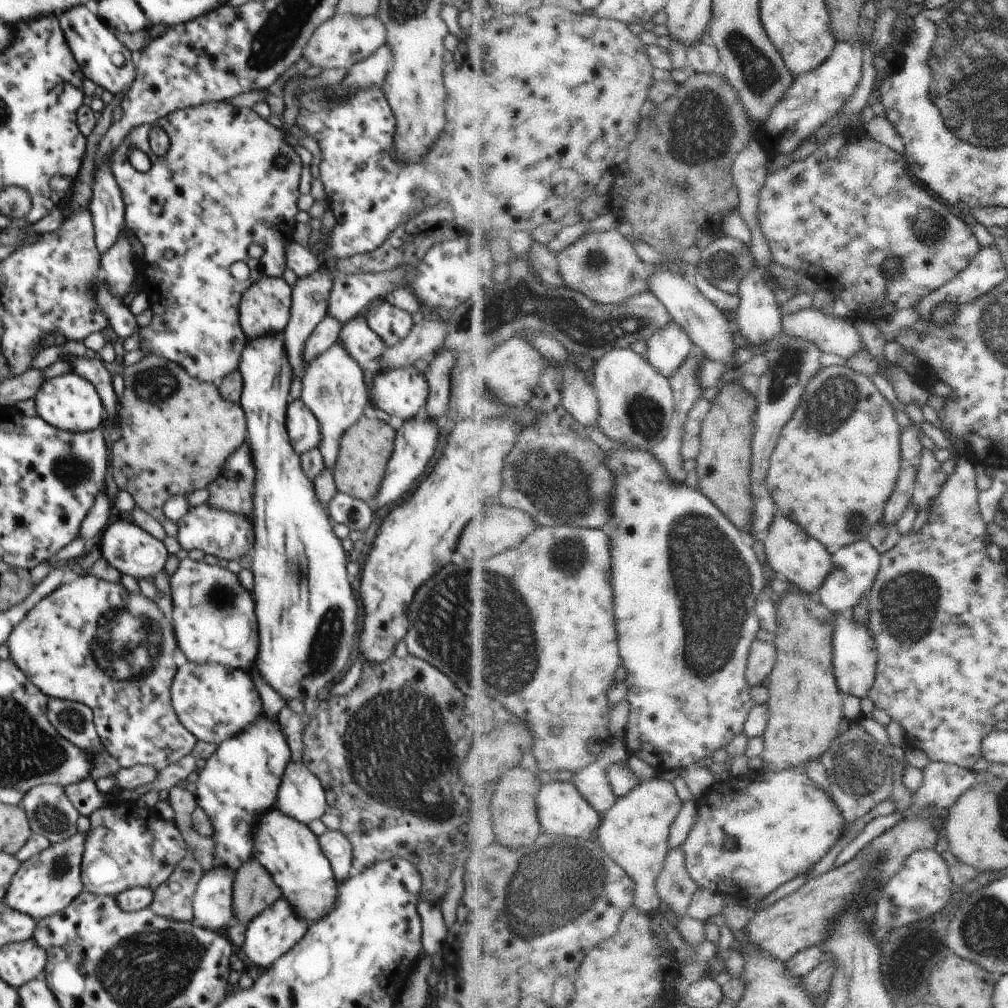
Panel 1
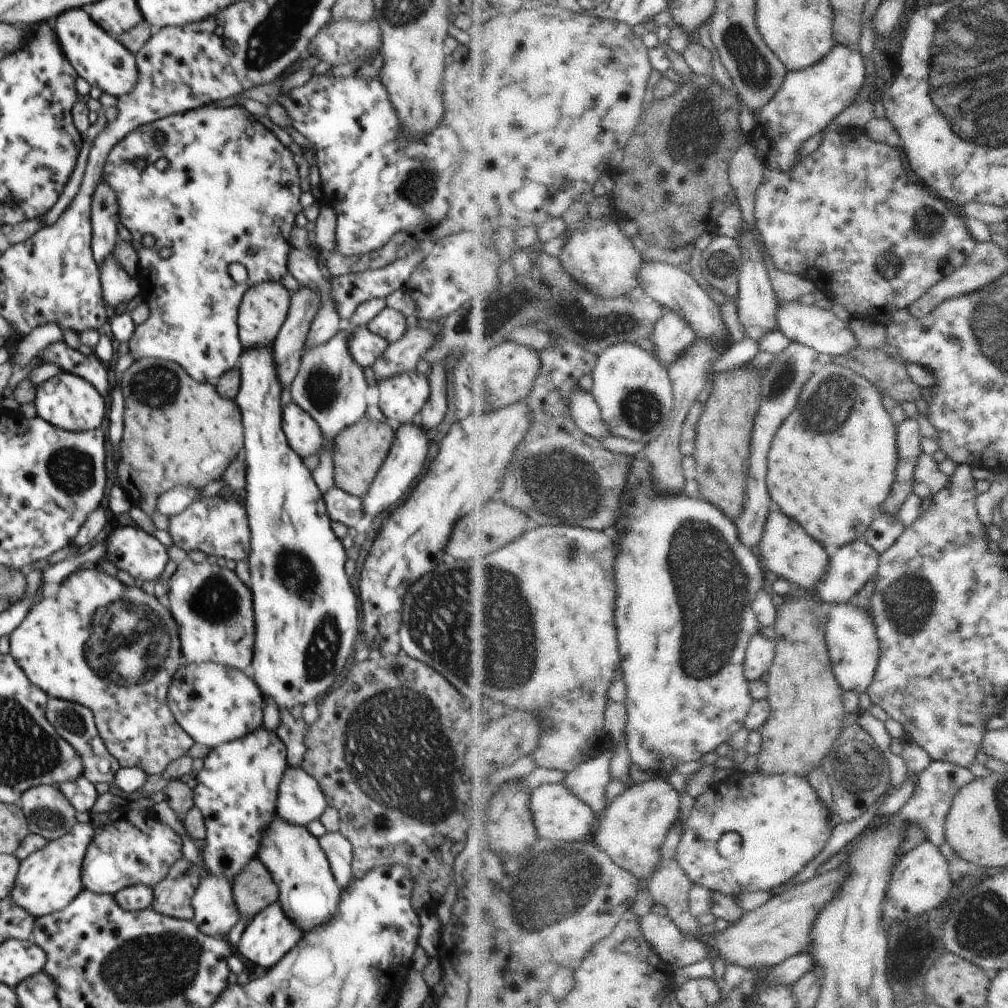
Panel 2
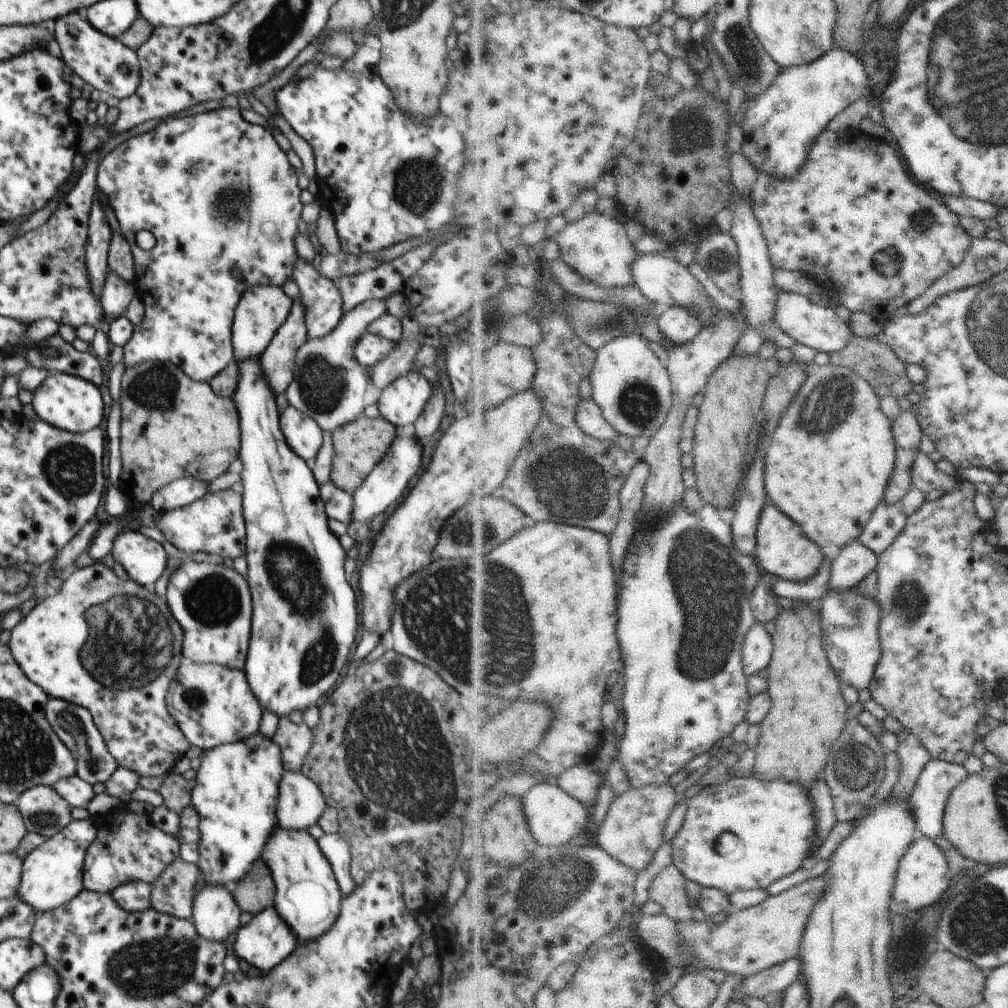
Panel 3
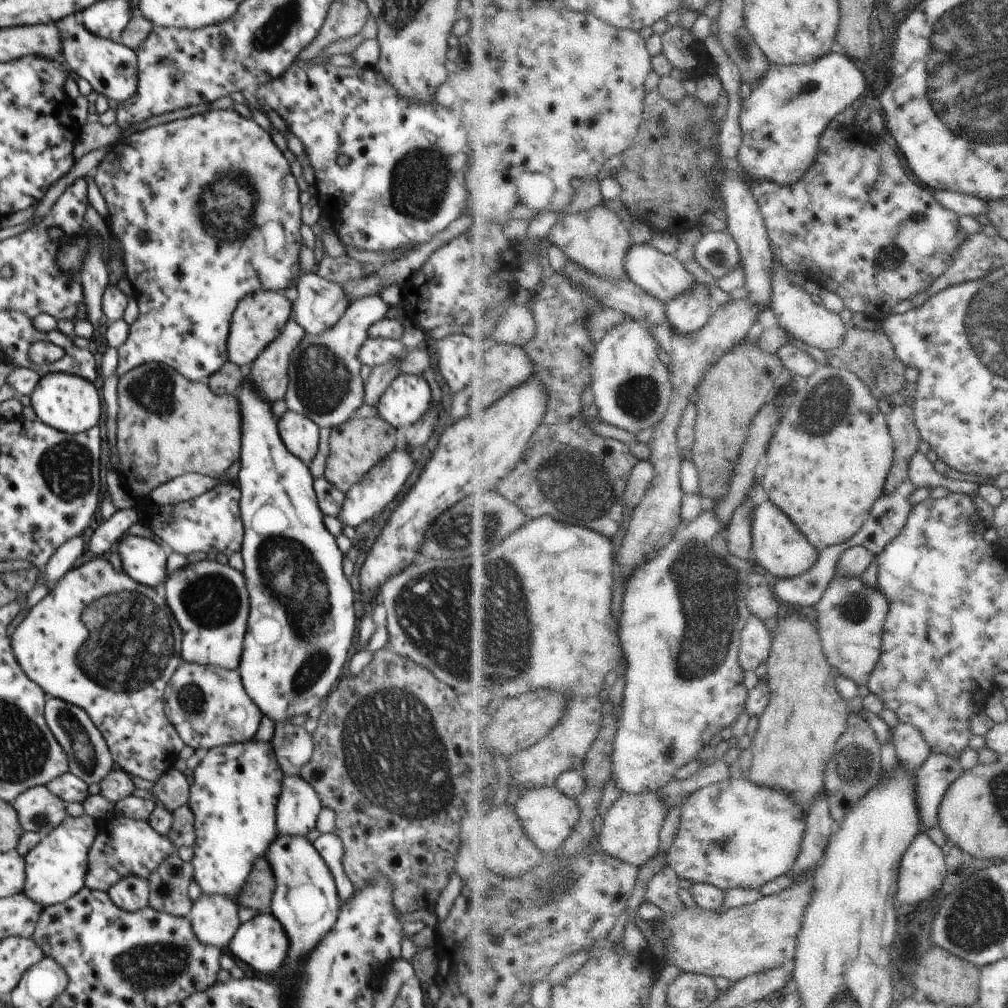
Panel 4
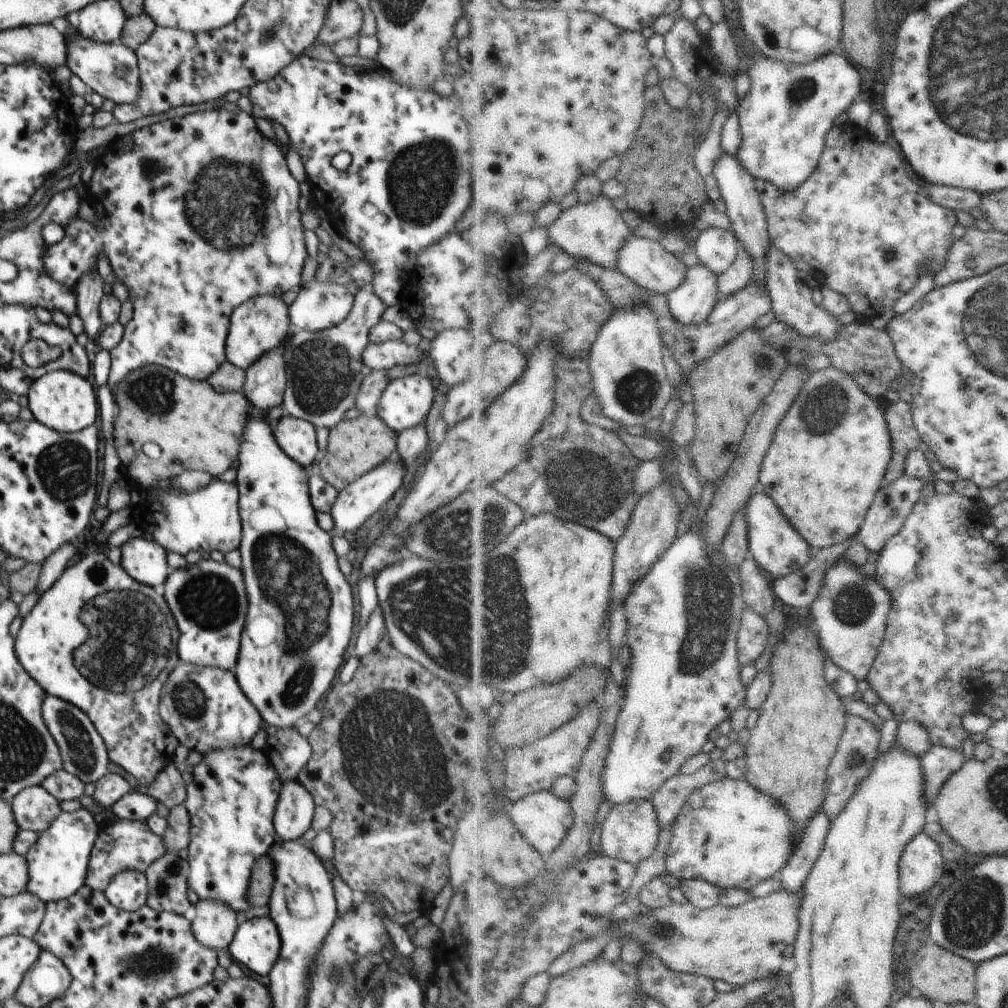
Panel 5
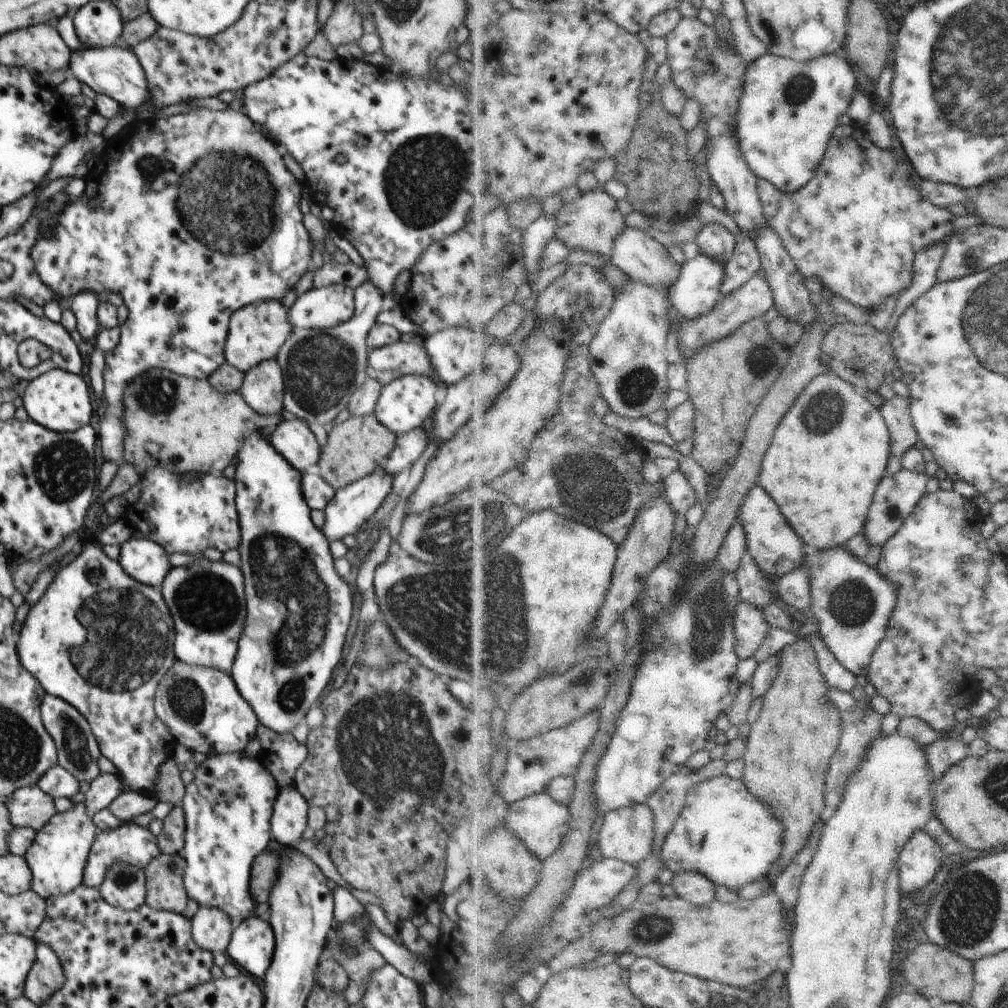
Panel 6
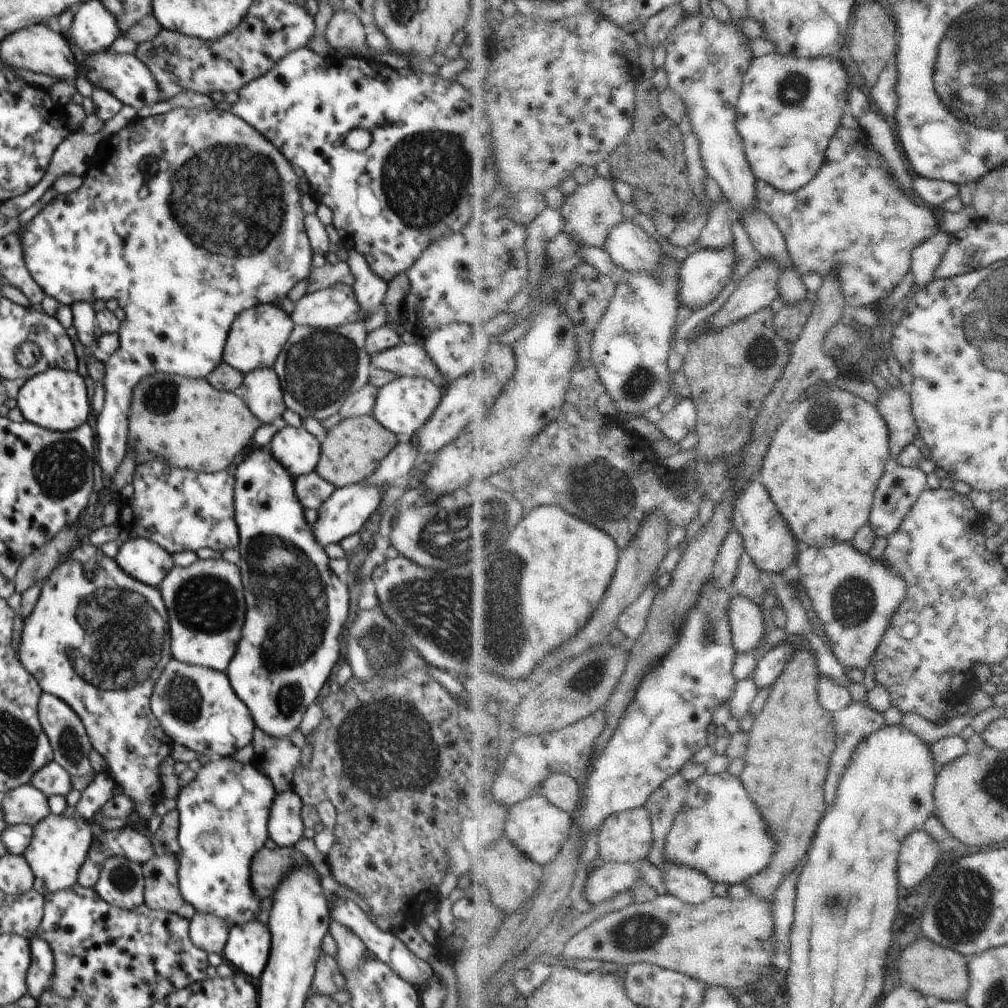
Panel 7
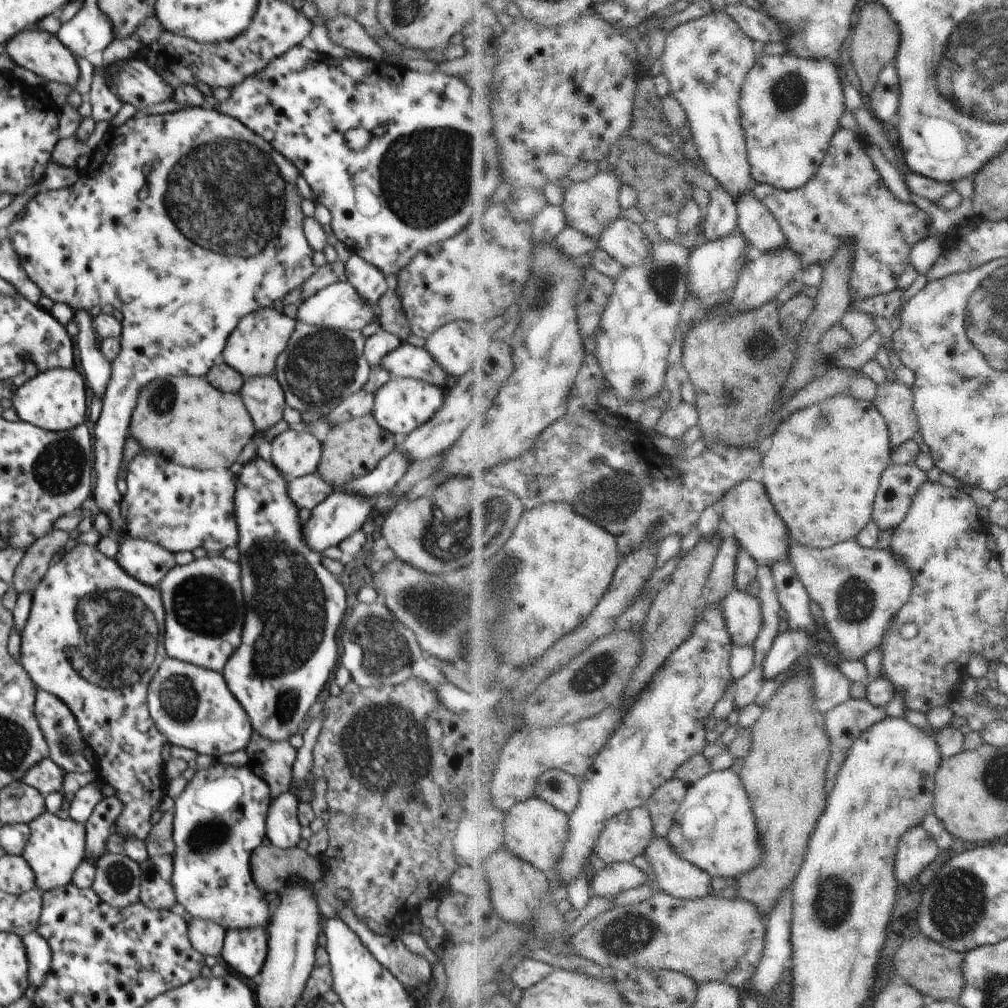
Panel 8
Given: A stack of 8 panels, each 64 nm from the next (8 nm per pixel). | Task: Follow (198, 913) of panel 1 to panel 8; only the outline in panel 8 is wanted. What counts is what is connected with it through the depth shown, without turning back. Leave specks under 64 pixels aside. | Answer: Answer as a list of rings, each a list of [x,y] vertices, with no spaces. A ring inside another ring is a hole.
[[[194,917],[188,924],[188,936],[192,946],[204,956],[220,956],[226,938],[226,930],[213,920]]]

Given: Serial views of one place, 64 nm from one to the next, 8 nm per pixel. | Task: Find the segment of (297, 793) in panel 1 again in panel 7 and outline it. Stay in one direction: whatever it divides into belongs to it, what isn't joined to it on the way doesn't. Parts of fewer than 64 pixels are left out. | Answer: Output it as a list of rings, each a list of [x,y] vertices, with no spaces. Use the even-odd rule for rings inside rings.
[[[293,789],[277,793],[267,826],[271,845],[294,847],[294,844],[303,837],[305,829],[301,815],[303,806],[303,800]]]

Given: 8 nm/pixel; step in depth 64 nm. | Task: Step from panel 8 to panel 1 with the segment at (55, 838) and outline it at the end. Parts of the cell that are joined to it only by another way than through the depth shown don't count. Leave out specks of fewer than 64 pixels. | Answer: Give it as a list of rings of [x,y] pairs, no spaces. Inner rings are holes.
[[[76,832],[74,836],[51,843],[46,850],[20,864],[3,901],[34,921],[63,912],[83,891],[81,864],[88,834]]]

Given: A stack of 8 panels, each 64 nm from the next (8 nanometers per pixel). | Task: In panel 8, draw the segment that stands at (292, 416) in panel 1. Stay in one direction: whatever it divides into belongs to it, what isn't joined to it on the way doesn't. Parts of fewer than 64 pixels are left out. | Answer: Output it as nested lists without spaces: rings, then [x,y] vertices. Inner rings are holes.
[[[289,427],[271,441],[271,463],[289,483],[317,472],[321,442],[310,431]]]

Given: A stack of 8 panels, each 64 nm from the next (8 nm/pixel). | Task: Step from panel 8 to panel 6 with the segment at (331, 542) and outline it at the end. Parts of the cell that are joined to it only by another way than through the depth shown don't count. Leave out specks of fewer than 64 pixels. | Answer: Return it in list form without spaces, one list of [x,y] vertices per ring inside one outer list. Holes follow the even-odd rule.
[[[376,470],[374,473],[354,481],[344,488],[335,490],[332,500],[325,506],[326,523],[320,530],[329,540],[343,539],[348,534],[356,534],[364,524],[380,508],[384,498],[392,491],[393,476],[386,471]]]

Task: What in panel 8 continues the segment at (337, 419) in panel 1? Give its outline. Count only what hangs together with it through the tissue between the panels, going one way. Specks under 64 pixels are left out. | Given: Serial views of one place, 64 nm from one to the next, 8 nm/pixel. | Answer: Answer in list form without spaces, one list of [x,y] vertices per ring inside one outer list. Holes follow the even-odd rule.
[[[353,253],[345,263],[347,281],[352,283],[362,301],[377,307],[378,300],[390,288],[392,280],[373,264]],[[297,322],[284,352],[275,362],[274,375],[284,391],[286,404],[300,413],[324,417],[343,400],[364,389],[371,370],[363,353],[365,339],[361,330],[323,329]]]

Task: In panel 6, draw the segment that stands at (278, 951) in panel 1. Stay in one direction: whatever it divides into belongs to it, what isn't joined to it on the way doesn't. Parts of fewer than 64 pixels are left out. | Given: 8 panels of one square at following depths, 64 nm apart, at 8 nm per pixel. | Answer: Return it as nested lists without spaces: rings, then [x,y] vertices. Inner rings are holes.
[[[251,916],[233,930],[226,956],[252,976],[264,978],[273,959],[274,947],[271,924],[258,916]]]

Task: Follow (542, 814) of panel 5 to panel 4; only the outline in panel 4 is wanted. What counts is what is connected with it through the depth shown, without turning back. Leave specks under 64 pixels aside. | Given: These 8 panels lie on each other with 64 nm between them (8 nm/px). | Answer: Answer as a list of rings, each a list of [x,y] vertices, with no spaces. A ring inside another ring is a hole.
[[[557,784],[527,790],[517,803],[517,813],[532,840],[546,853],[558,852],[568,842],[583,815],[579,800],[568,796]]]

